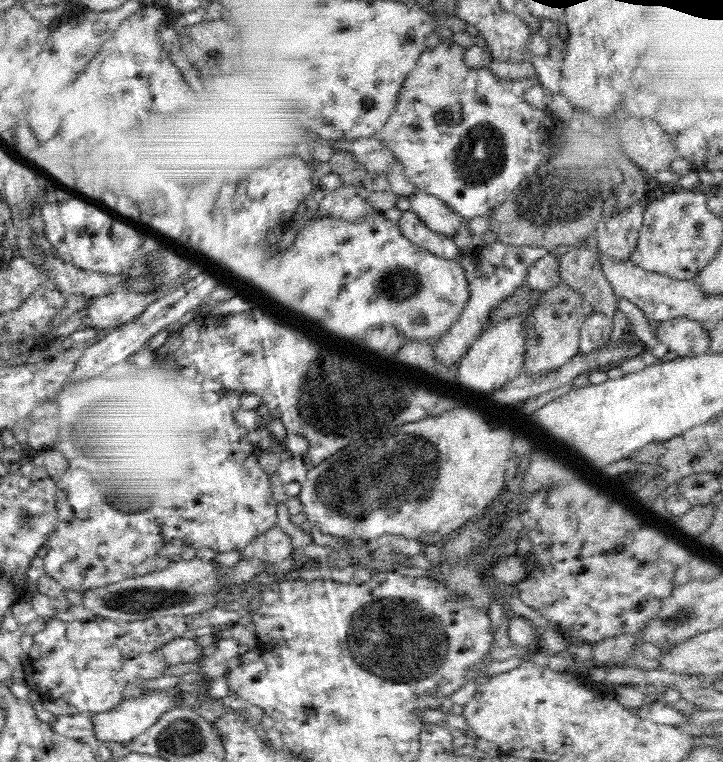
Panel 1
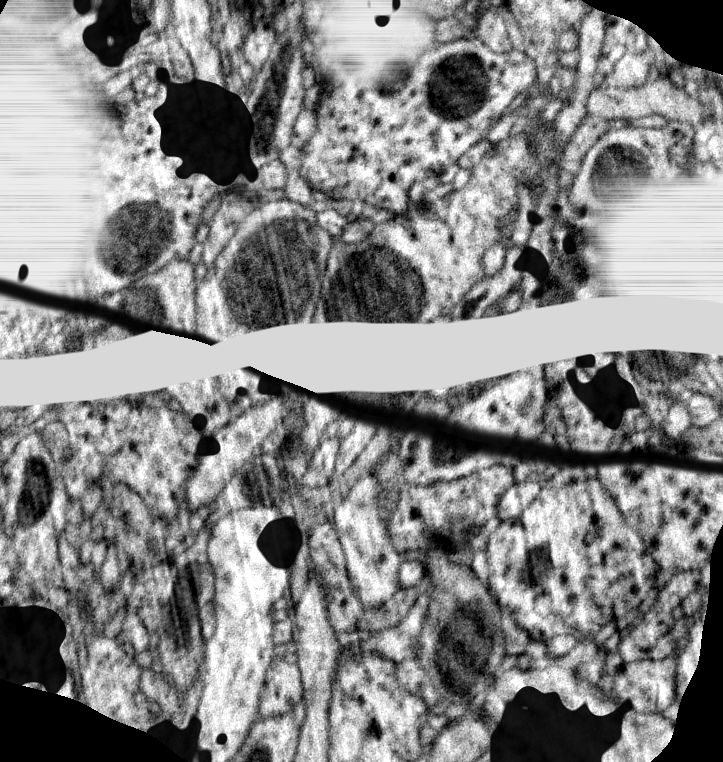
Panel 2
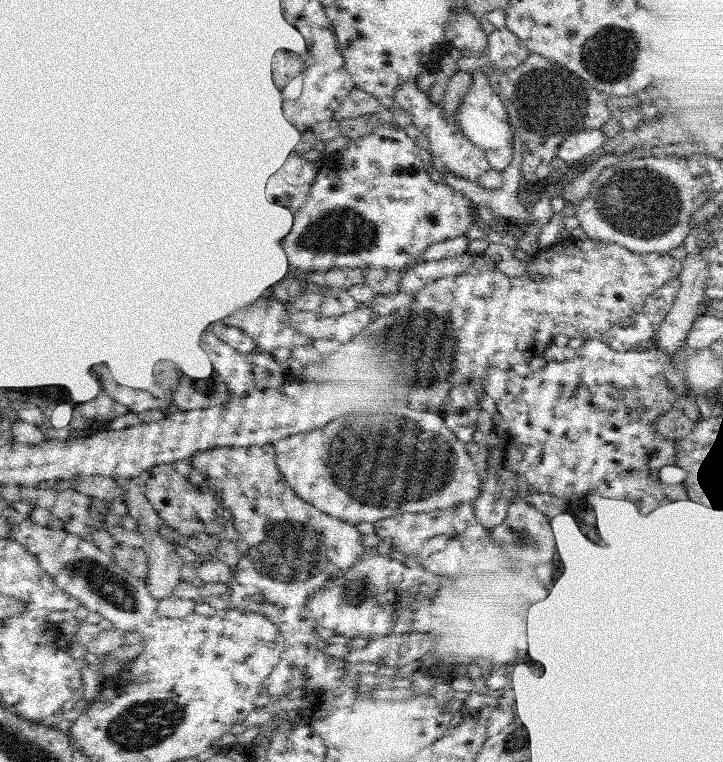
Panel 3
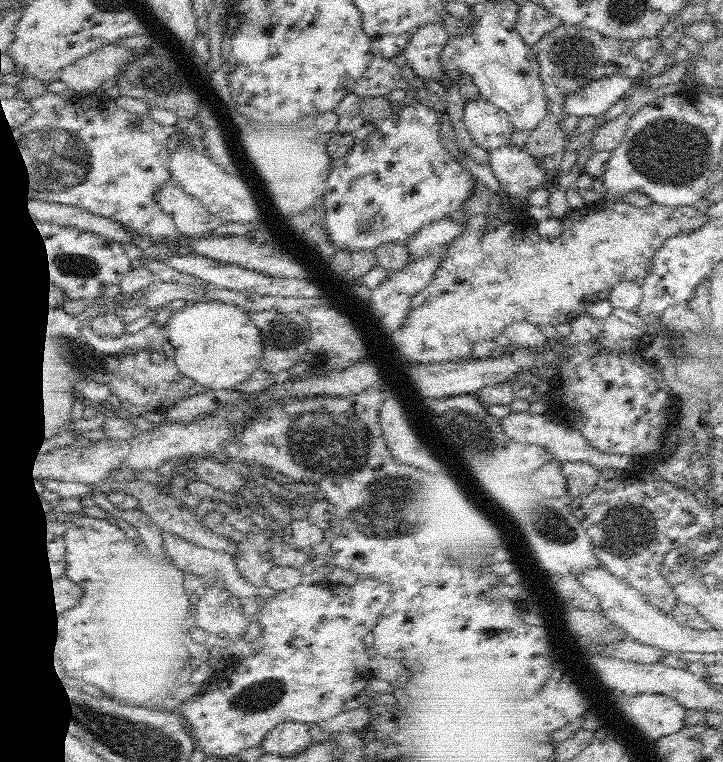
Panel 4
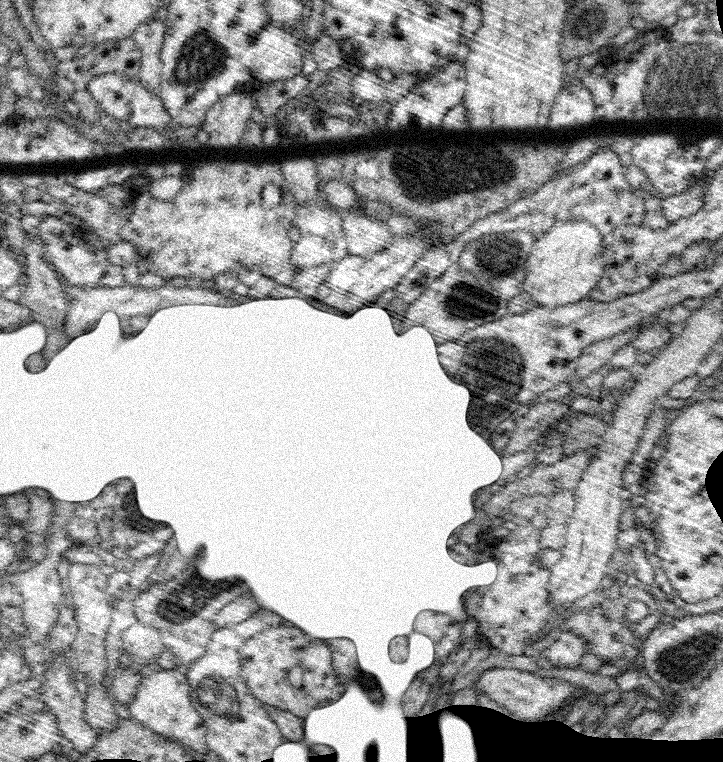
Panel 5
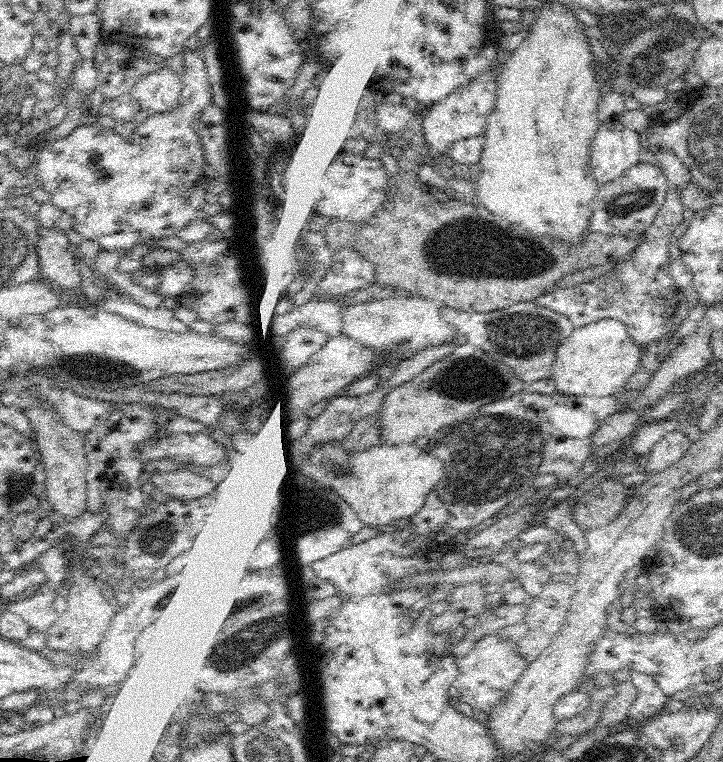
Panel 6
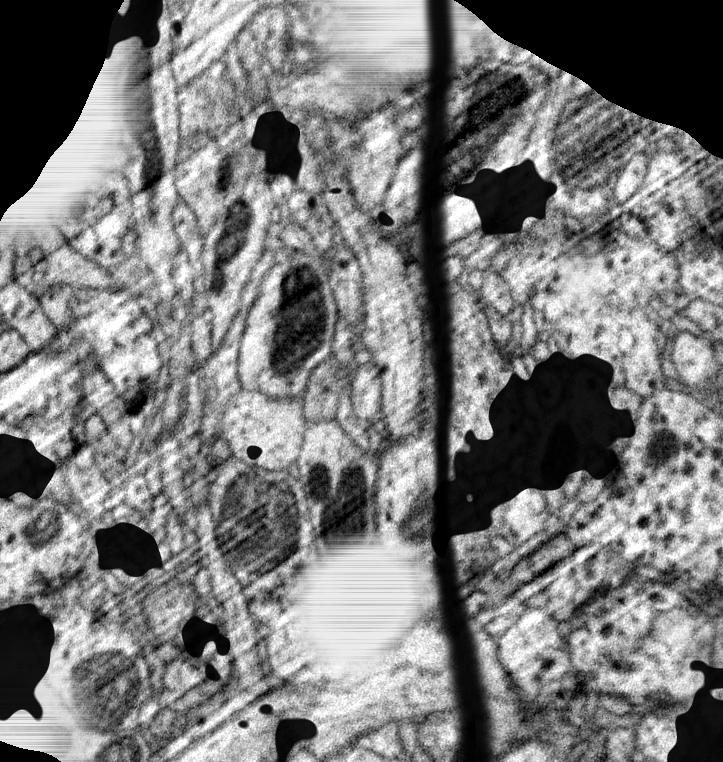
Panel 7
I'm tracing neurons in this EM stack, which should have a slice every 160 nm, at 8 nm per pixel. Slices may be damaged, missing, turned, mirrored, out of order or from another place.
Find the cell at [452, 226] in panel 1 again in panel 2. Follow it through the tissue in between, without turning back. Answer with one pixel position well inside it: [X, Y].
[516, 499]

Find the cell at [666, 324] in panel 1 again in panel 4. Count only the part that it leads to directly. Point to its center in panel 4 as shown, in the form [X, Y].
[81, 264]

